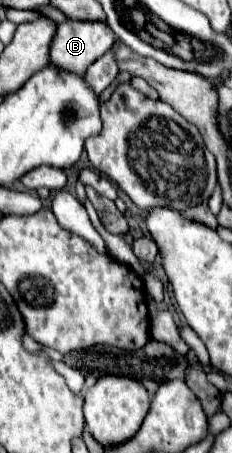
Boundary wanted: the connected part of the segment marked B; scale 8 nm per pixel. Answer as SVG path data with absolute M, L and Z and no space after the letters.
M67 20L57 26L49 58L53 66L83 76L89 64L111 48L113 40L115 36L105 22Z

